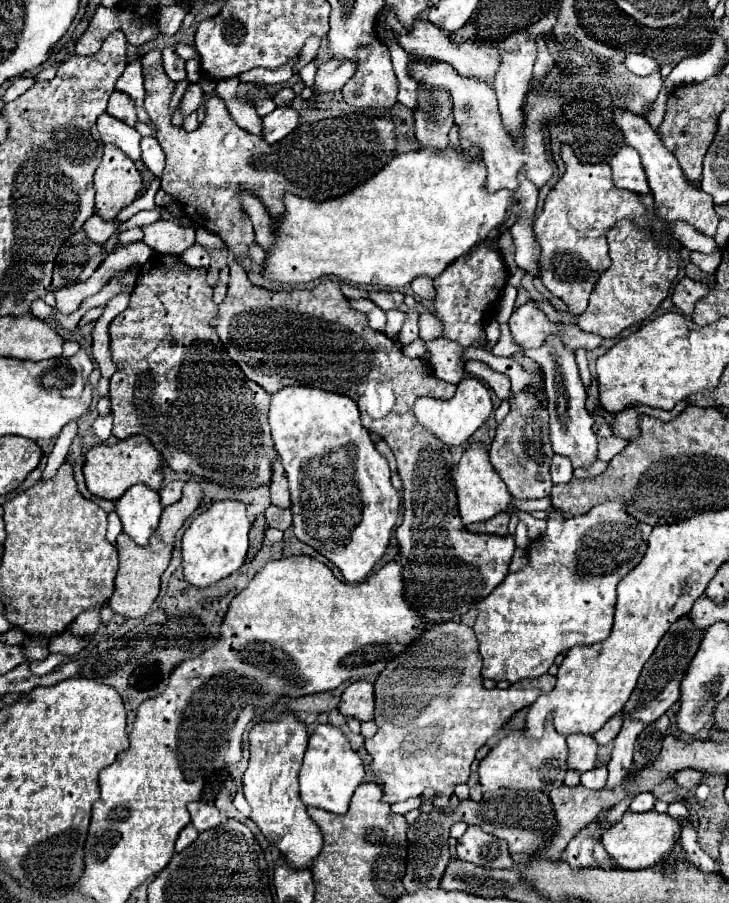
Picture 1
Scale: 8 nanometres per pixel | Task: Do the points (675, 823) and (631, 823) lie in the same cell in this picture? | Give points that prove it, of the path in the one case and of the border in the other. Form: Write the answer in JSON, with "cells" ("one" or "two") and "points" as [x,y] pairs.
{"cells":"one","points":[[653,827]]}

